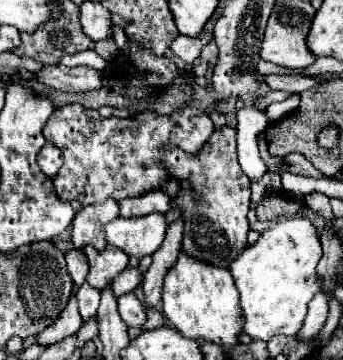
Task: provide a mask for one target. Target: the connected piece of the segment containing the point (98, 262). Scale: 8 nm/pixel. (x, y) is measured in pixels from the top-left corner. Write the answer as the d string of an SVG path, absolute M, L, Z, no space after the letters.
M106 245L104 251L98 251L94 247L84 247L82 251L90 263L90 273L86 281L96 289L106 287L106 283L114 279L120 271L124 271L128 265L128 255L112 245Z

